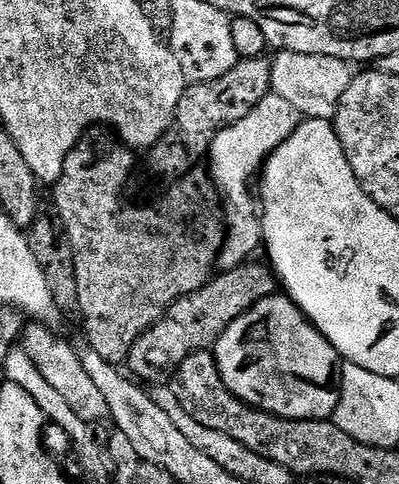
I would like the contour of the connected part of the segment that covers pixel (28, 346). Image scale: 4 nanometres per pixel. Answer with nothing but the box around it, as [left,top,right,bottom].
[23,321,109,425]

